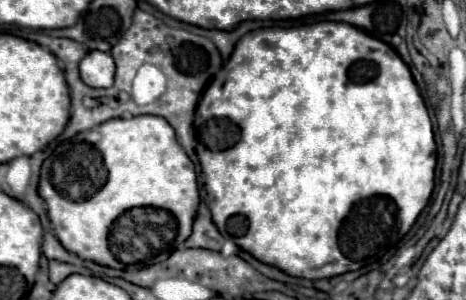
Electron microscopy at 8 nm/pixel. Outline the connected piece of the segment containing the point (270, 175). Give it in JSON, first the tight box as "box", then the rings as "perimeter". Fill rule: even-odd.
{"box":[194,21,436,279],"perimeter":[[[320,21],[306,27],[290,27],[290,29],[274,27],[274,29],[260,29],[258,35],[256,31],[244,35],[202,94],[196,109],[194,127],[198,139],[208,149],[208,151],[198,151],[198,157],[204,175],[206,205],[212,211],[212,219],[218,231],[226,239],[232,239],[238,247],[242,247],[250,255],[254,255],[258,261],[274,265],[294,277],[304,277],[304,279],[334,277],[346,271],[358,271],[366,261],[374,259],[380,261],[386,253],[392,255],[400,239],[408,233],[420,211],[426,207],[434,189],[436,141],[434,141],[432,121],[408,65],[400,59],[400,55],[392,47],[348,23]],[[368,199],[374,199],[374,213],[352,213],[358,211],[358,203],[366,203]]]}

